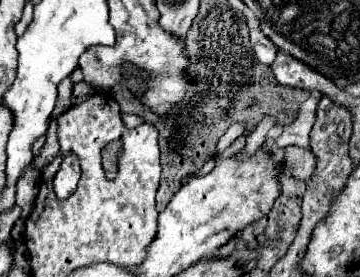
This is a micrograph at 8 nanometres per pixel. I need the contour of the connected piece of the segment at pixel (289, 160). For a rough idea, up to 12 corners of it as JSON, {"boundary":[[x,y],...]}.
{"boundary":[[283,148],[281,170],[309,180],[315,158],[307,148]]}

